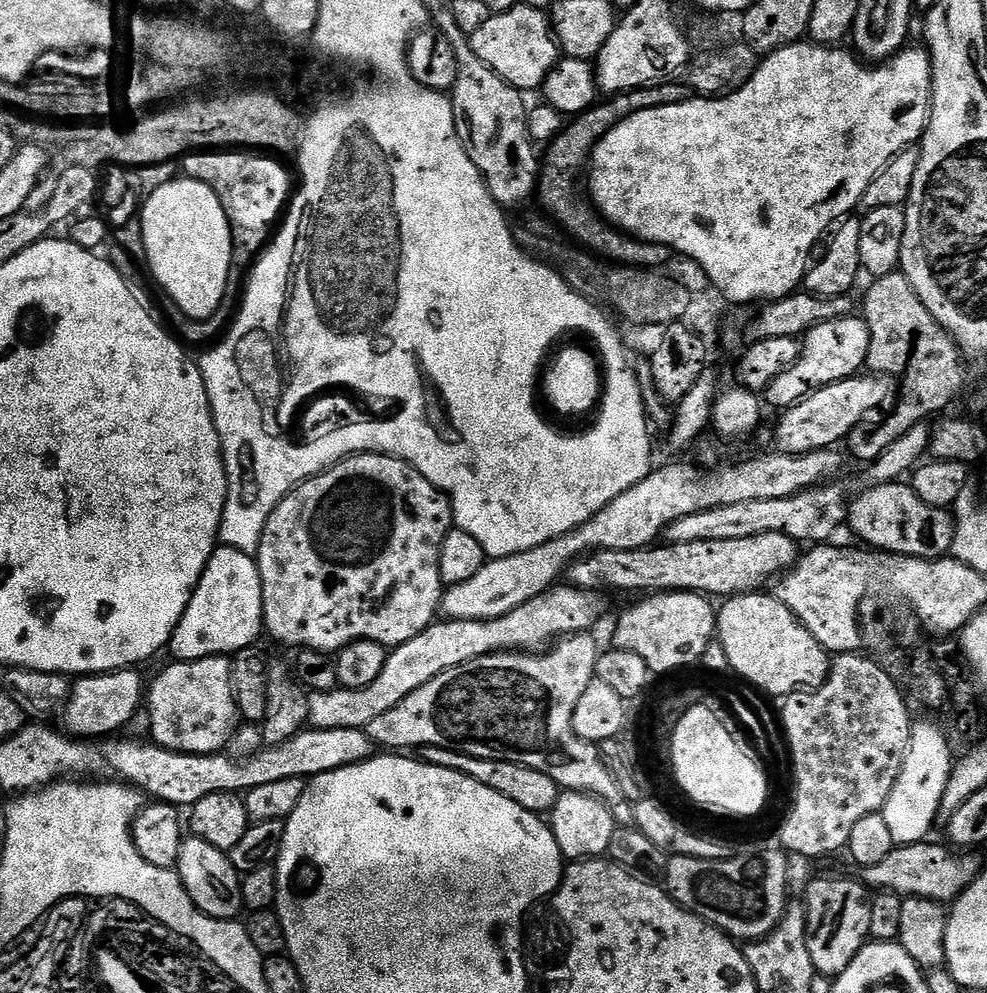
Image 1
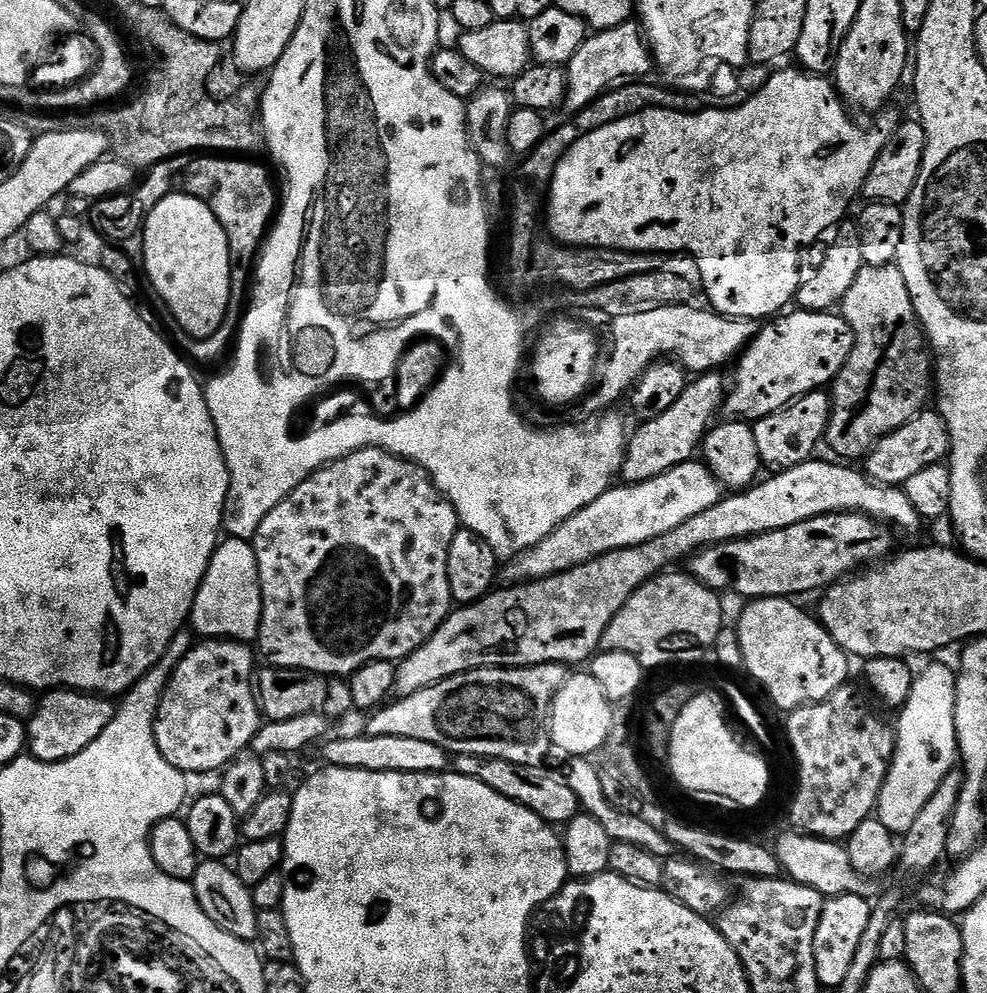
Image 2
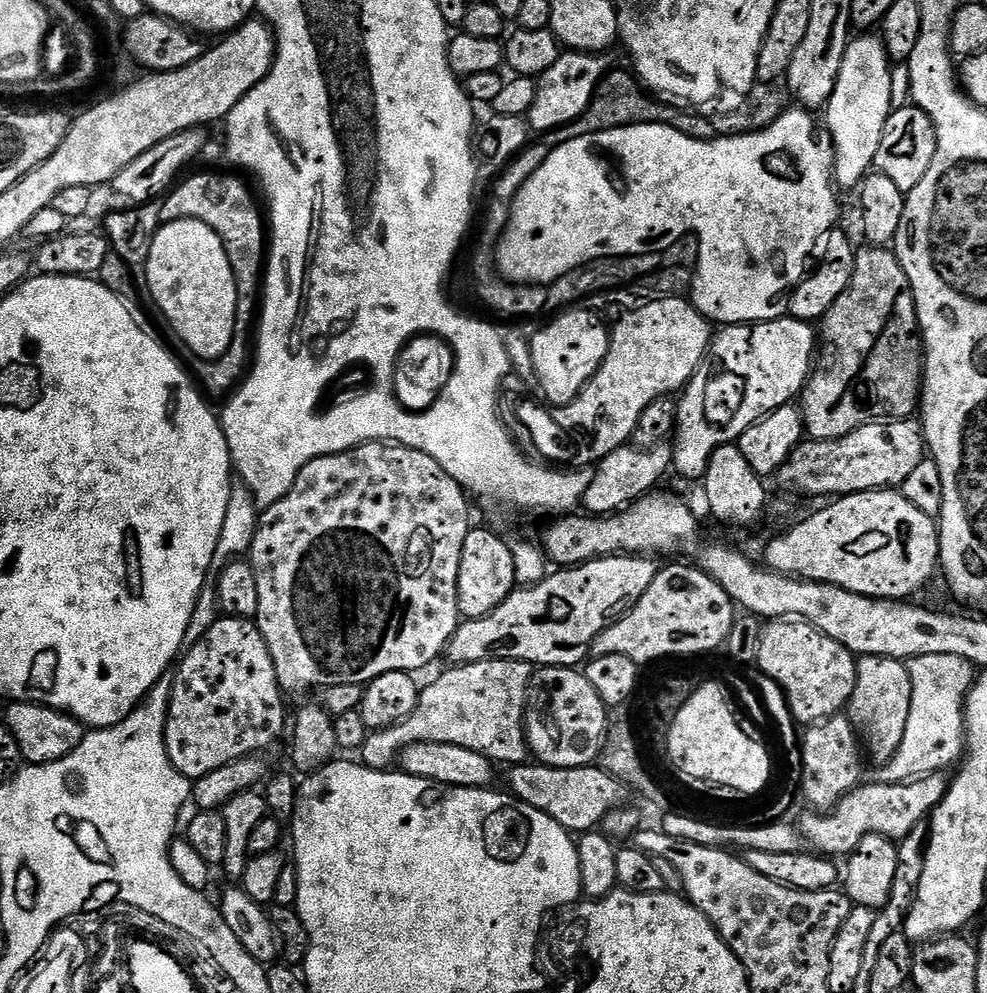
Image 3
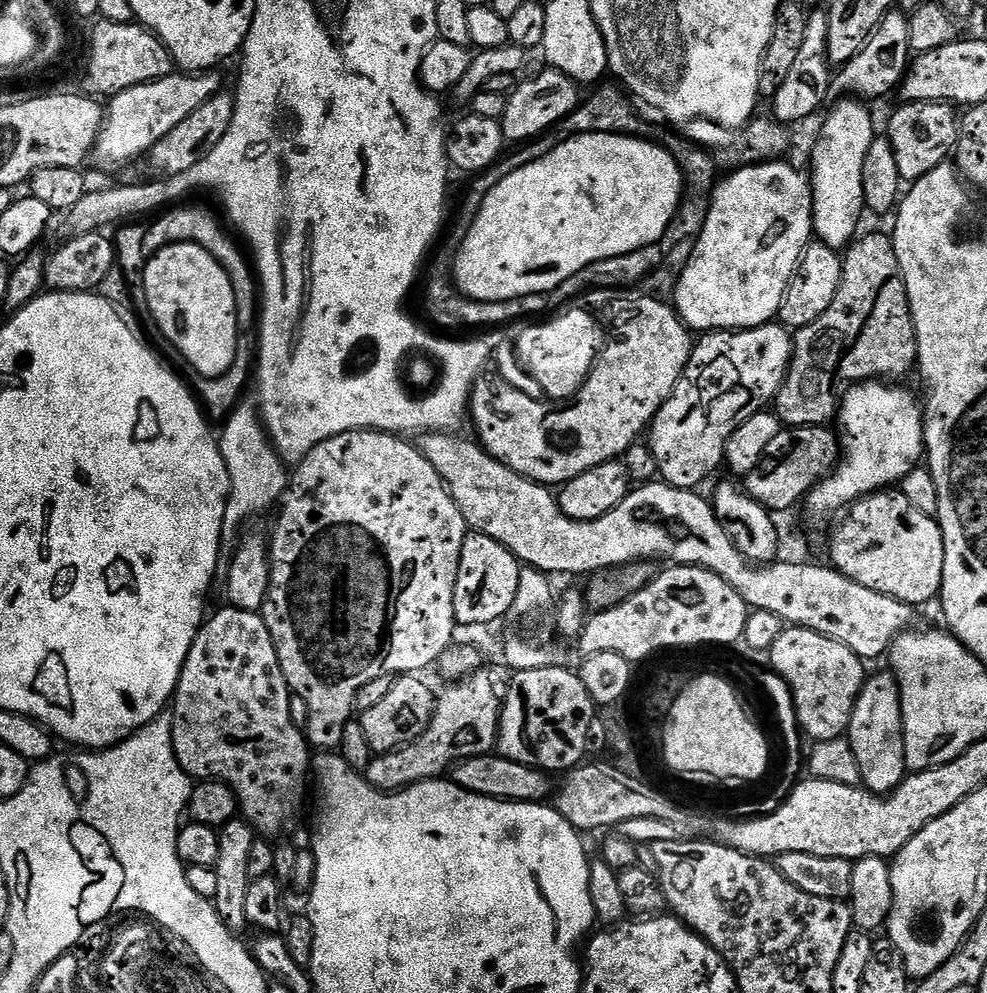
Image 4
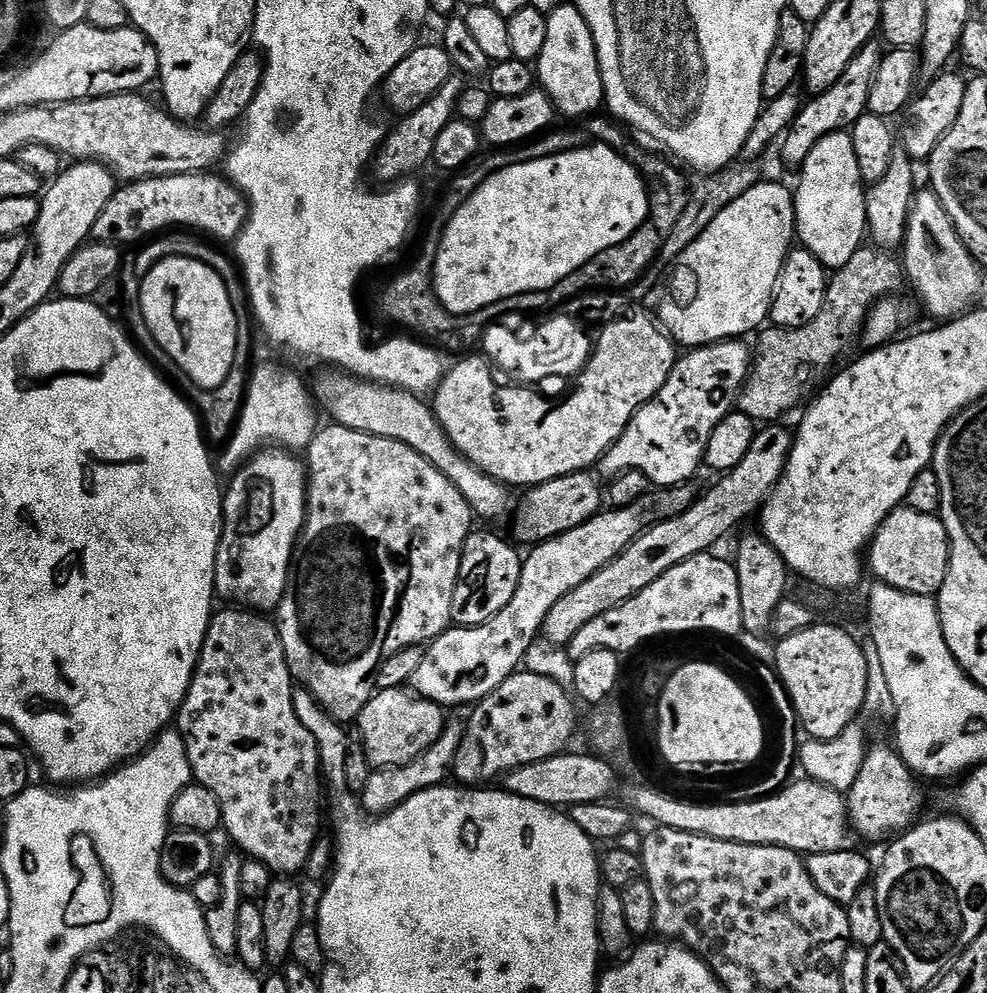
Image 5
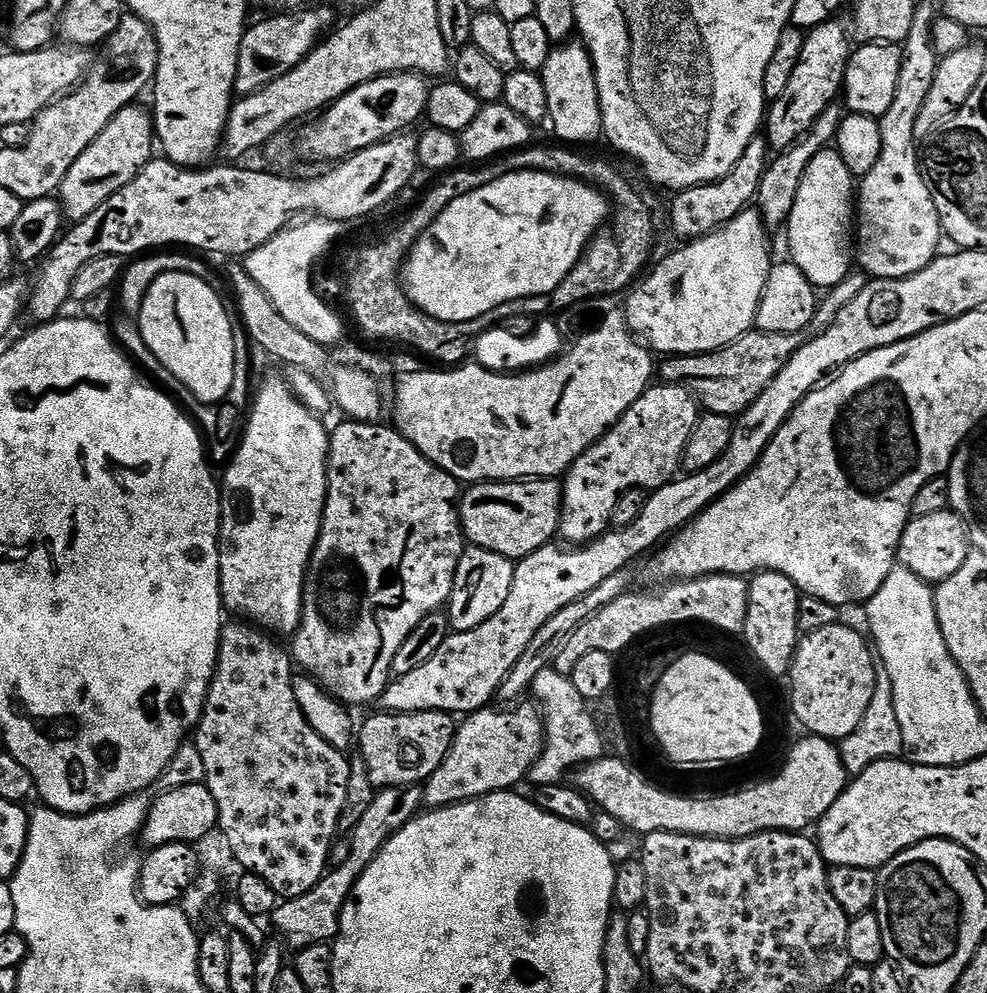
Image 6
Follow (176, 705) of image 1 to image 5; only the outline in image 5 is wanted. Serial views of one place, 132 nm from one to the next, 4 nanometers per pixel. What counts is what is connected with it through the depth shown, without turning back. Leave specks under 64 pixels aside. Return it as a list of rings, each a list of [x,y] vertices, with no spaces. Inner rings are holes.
[[[236,606],[225,608],[228,608],[225,612],[217,611],[213,615],[210,626],[206,630],[204,645],[196,663],[196,673],[192,676],[190,690],[178,713],[178,731],[184,739],[195,783],[201,784],[218,798],[223,831],[228,831],[229,838],[241,848],[239,851],[245,857],[262,862],[273,874],[288,878],[296,874],[292,872],[303,873],[307,869],[312,847],[322,836],[322,832],[320,832],[320,780],[322,784],[320,751],[316,745],[314,734],[310,734],[310,730],[306,730],[306,726],[302,726],[302,722],[294,710],[294,702],[292,701],[294,681],[286,662],[286,654],[282,650],[282,642],[275,623],[267,615],[257,614],[251,610],[241,610]]]

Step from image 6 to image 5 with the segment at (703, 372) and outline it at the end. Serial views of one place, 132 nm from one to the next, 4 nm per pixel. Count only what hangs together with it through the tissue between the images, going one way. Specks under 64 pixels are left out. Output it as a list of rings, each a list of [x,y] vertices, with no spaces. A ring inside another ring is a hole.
[[[875,246],[860,247],[854,258],[829,279],[826,302],[822,302],[822,310],[818,310],[814,322],[797,328],[768,326],[759,333],[760,349],[755,349],[748,381],[740,392],[739,411],[757,422],[780,422],[791,408],[809,399],[811,384],[825,383],[826,377],[837,367],[835,364],[851,350],[855,340],[857,343],[868,311],[880,300],[896,294],[903,284],[905,287],[901,261],[892,256],[895,255],[891,251]]]

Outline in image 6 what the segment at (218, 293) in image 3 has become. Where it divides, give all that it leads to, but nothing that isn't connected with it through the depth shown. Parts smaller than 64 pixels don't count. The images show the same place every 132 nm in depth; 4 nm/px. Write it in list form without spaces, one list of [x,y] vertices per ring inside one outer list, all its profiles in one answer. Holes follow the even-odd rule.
[[[192,272],[162,274],[144,295],[138,319],[154,358],[203,404],[219,405],[236,384],[236,333],[219,294],[208,282]]]

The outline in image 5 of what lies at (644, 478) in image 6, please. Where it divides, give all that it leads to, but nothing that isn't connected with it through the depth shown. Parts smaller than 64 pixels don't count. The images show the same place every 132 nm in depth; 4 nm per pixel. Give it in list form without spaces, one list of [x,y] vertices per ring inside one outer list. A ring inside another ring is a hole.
[[[739,339],[685,351],[670,370],[670,378],[666,378],[666,386],[658,390],[656,399],[636,411],[618,442],[606,450],[598,465],[599,475],[615,478],[623,472],[640,471],[660,490],[689,483],[704,464],[706,442],[710,442],[714,426],[737,407],[753,359],[750,348],[748,352]]]

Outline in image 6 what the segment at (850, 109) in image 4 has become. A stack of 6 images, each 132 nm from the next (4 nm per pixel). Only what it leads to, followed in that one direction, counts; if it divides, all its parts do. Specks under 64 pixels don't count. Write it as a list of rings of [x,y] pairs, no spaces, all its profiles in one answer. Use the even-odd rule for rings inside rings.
[[[825,150],[810,158],[810,166],[802,174],[802,186],[798,186],[798,198],[794,210],[788,215],[788,252],[791,263],[806,274],[806,278],[818,290],[838,286],[854,268],[854,177],[852,171],[842,162],[840,153]]]

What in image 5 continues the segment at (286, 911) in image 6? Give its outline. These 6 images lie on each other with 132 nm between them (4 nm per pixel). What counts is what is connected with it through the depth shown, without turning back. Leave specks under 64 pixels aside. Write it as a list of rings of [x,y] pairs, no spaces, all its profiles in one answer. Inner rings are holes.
[[[445,723],[442,734],[430,750],[426,750],[414,762],[410,762],[401,768],[381,768],[373,770],[370,778],[366,778],[364,791],[359,793],[358,800],[361,800],[363,811],[369,817],[379,818],[387,812],[393,812],[402,802],[406,802],[414,794],[418,794],[427,788],[439,788],[449,779],[452,771],[452,763],[456,761],[456,751],[464,737],[464,724]]]

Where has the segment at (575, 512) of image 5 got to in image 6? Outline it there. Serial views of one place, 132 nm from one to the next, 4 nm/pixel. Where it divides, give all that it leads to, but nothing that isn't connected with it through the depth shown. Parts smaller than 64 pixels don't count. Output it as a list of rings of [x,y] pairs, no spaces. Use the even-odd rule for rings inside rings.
[[[559,479],[496,482],[485,487],[483,492],[484,508],[480,508],[480,500],[476,496],[465,495],[462,500],[460,519],[464,525],[464,535],[469,541],[494,542],[498,554],[523,558],[534,554],[559,533],[560,507],[564,501],[564,489]]]

